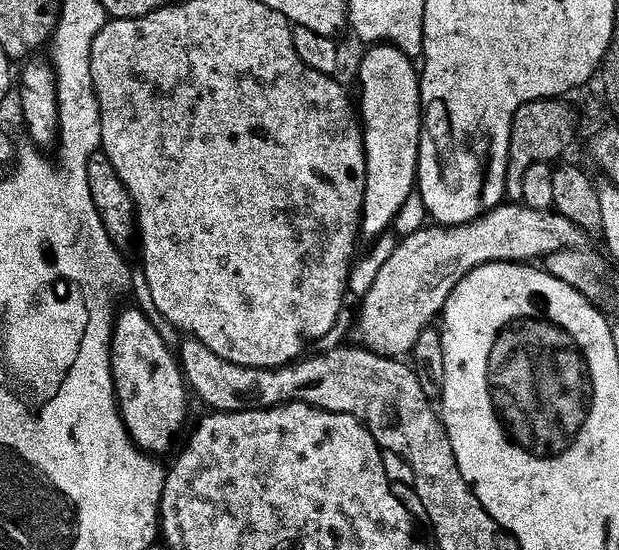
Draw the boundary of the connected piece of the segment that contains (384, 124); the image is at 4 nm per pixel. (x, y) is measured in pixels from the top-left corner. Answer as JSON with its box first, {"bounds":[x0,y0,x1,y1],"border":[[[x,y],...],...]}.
{"bounds":[358,42,424,238],"border":[[[383,42],[369,47],[368,53],[364,56],[364,61],[360,64],[360,104],[358,100],[358,116],[362,121],[362,131],[364,134],[364,153],[366,154],[366,190],[364,191],[364,212],[362,215],[362,232],[366,237],[379,238],[387,233],[393,227],[396,215],[406,204],[406,200],[411,194],[415,193],[418,188],[418,173],[420,171],[420,131],[424,129],[424,112],[420,108],[420,82],[421,73],[414,65],[413,57],[405,54],[401,48],[393,48],[391,44]]]}

